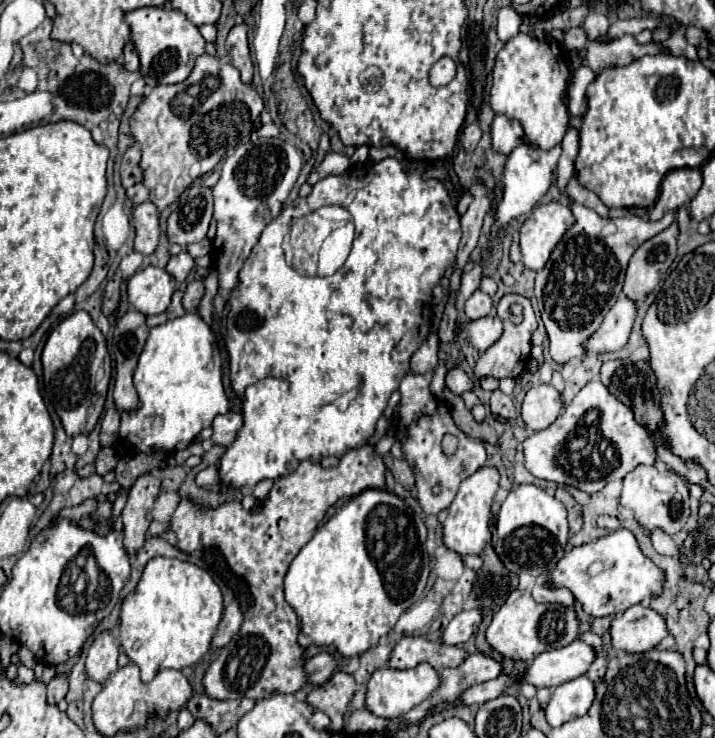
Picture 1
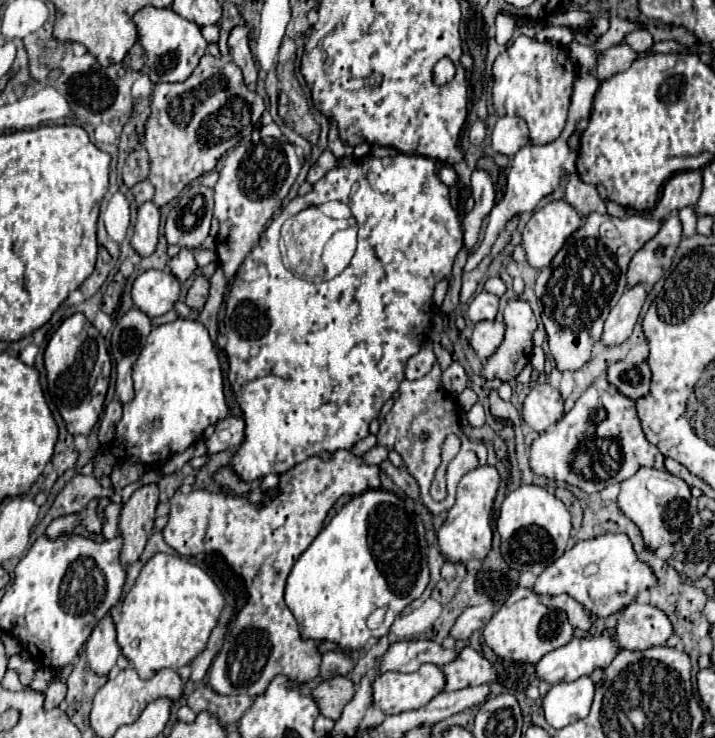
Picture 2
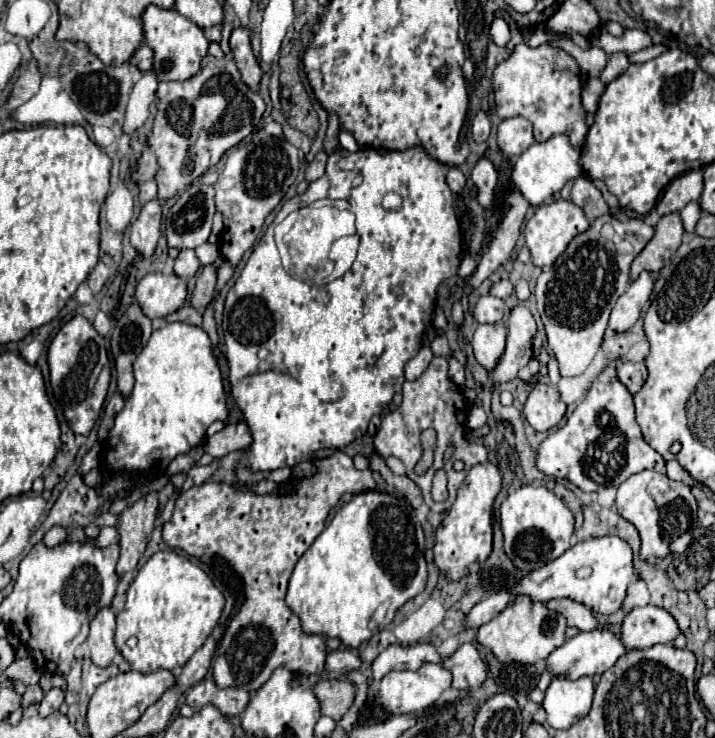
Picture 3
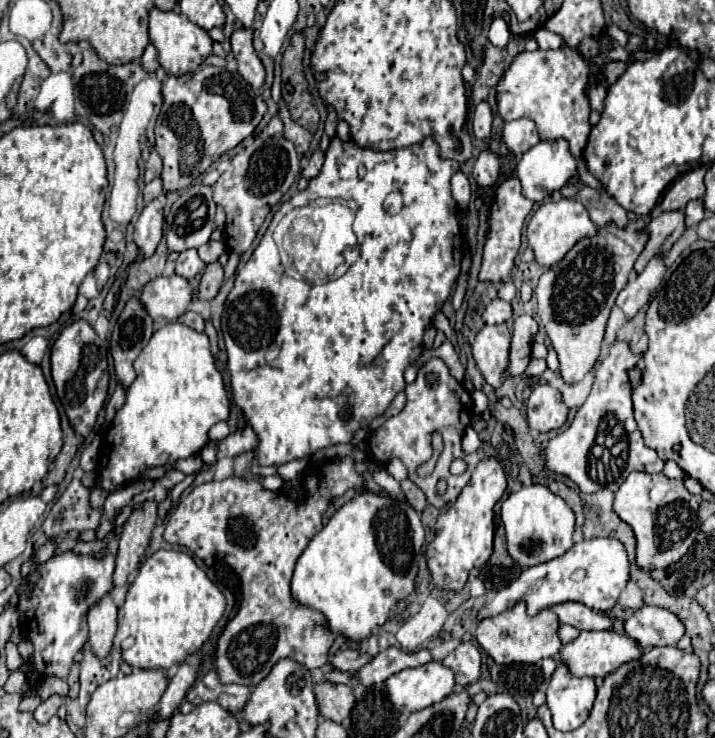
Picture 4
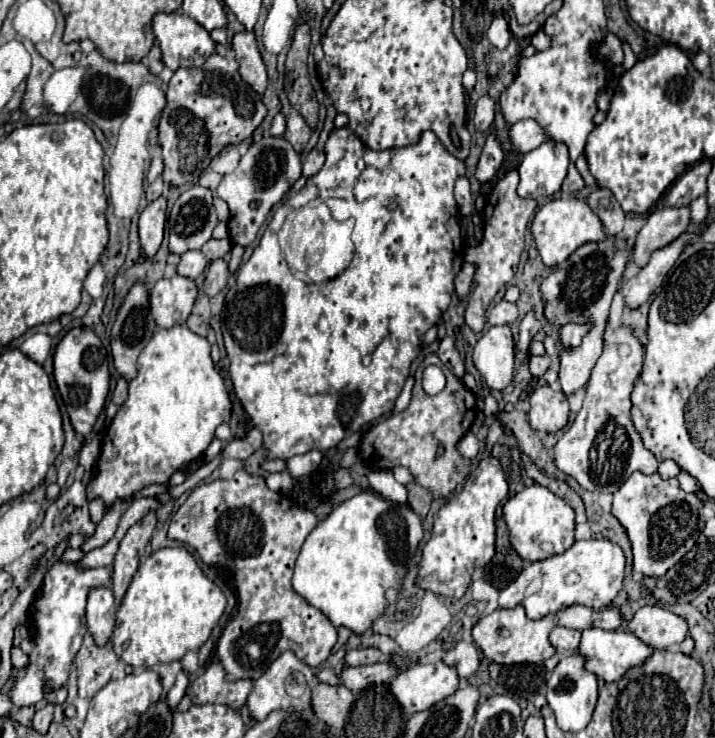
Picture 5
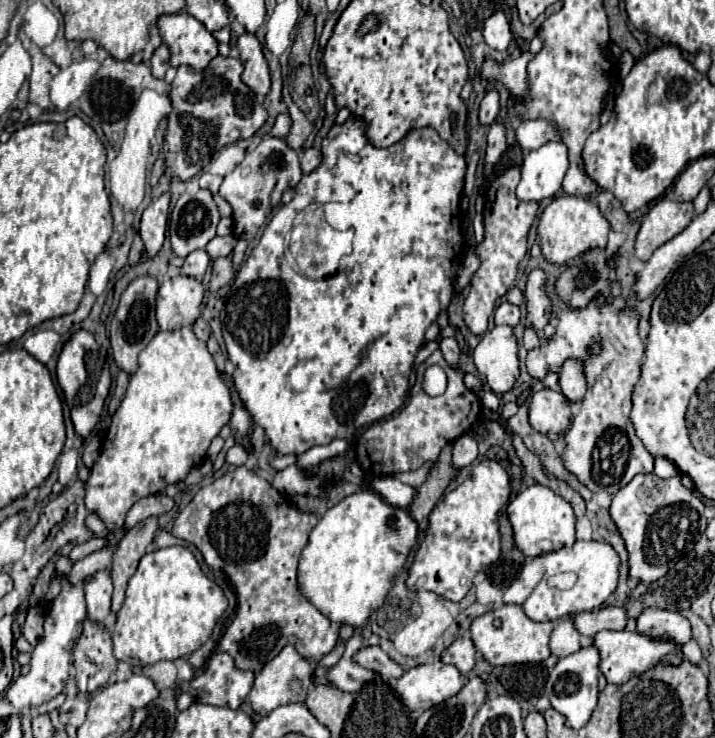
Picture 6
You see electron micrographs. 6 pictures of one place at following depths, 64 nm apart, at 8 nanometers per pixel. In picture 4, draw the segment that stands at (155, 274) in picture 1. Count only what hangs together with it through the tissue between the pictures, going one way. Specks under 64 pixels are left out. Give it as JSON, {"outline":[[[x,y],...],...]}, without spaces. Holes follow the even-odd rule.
{"outline":[[[158,276],[150,282],[140,292],[140,302],[146,308],[148,316],[156,318],[168,318],[168,320],[178,320],[180,314],[186,312],[188,304],[192,300],[192,288],[188,280],[182,276]]]}

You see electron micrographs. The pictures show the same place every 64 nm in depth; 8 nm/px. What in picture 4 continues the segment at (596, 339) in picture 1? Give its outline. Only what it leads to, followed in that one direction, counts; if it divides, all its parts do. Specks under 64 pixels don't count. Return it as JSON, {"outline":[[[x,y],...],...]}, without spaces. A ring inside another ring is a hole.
{"outline":[[[654,256],[642,270],[642,274],[638,274],[634,280],[626,284],[626,288],[620,292],[616,300],[616,306],[622,308],[626,320],[632,320],[638,314],[638,310],[644,304],[648,304],[648,300],[661,285],[664,272],[666,272],[664,260],[660,256]]]}

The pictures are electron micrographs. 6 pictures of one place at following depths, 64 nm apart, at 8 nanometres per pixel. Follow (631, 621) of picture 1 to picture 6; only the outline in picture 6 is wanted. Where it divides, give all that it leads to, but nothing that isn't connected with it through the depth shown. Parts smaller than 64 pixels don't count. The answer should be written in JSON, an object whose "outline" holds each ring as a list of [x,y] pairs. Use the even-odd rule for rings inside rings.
{"outline":[[[646,608],[636,618],[638,632],[654,640],[672,640],[674,644],[686,644],[692,638],[688,620],[672,610]]]}

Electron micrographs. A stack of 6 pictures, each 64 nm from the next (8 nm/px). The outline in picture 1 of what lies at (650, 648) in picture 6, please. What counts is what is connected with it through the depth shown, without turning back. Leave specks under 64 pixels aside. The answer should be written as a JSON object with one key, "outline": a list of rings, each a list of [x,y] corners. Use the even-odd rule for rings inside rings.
{"outline":[[[574,640],[564,648],[538,654],[532,664],[528,664],[520,682],[532,684],[536,688],[556,688],[586,674],[594,658],[594,648],[582,640]]]}

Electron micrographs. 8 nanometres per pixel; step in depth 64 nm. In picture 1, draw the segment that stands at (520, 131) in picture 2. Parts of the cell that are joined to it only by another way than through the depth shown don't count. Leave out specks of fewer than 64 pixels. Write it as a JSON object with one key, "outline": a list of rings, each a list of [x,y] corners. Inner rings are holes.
{"outline":[[[496,114],[492,122],[492,148],[500,154],[508,154],[512,152],[512,148],[516,148],[516,144],[522,142],[524,130],[520,128],[520,124],[516,124],[516,120],[504,114]]]}

